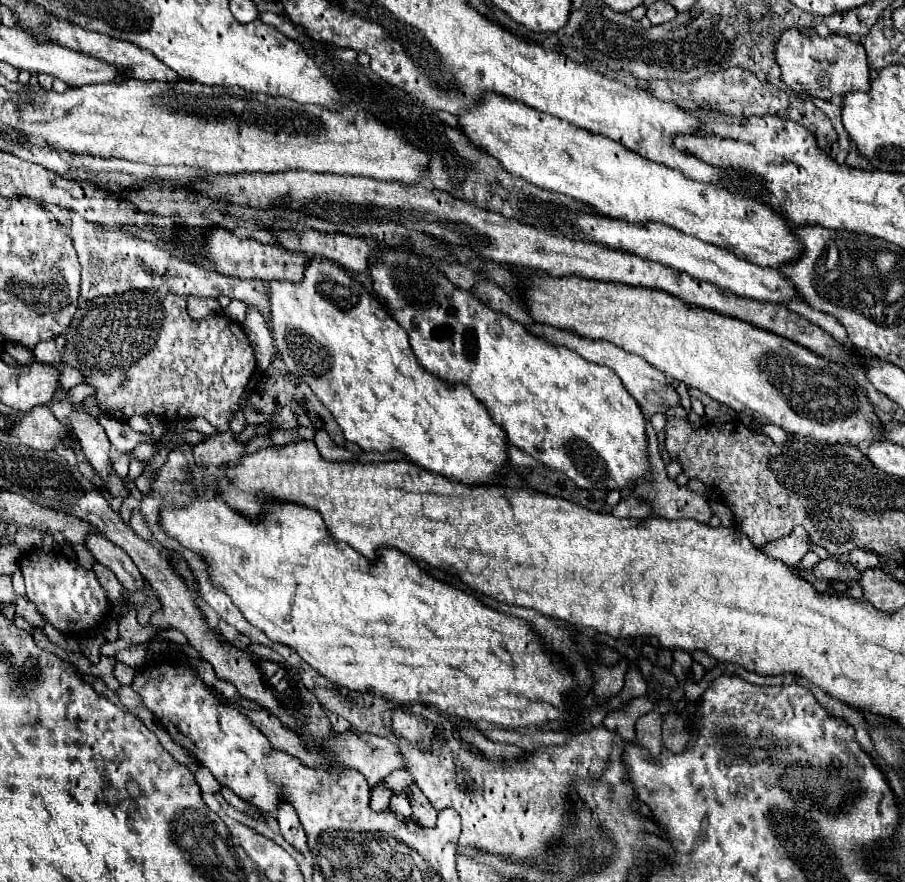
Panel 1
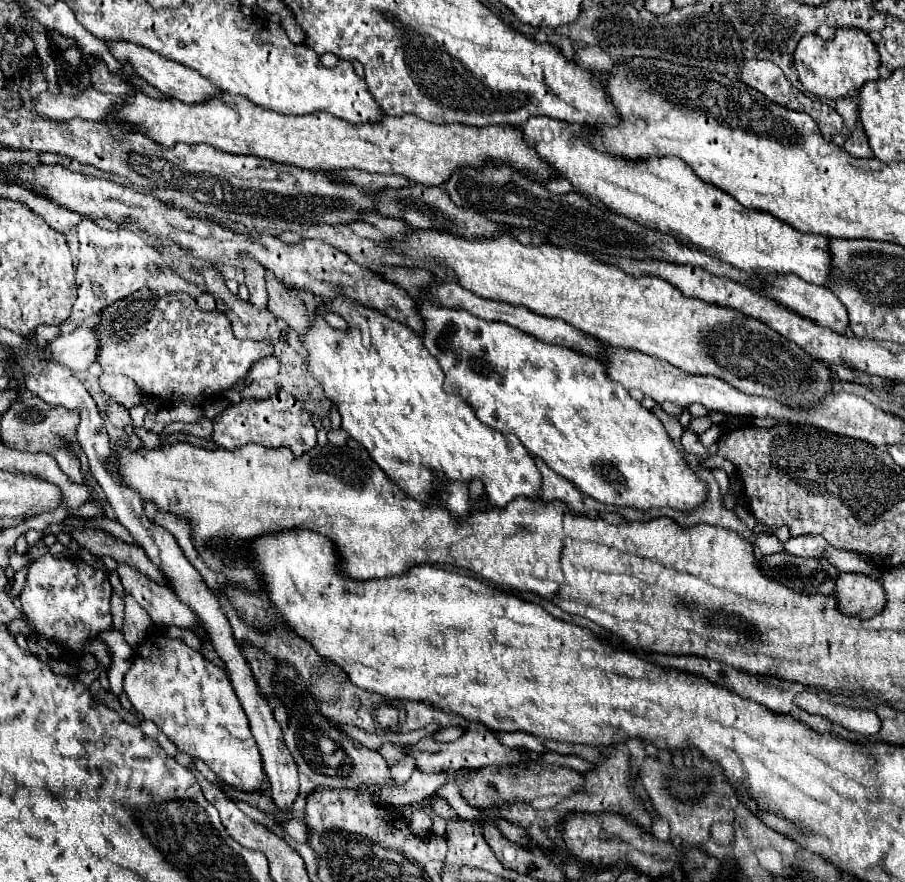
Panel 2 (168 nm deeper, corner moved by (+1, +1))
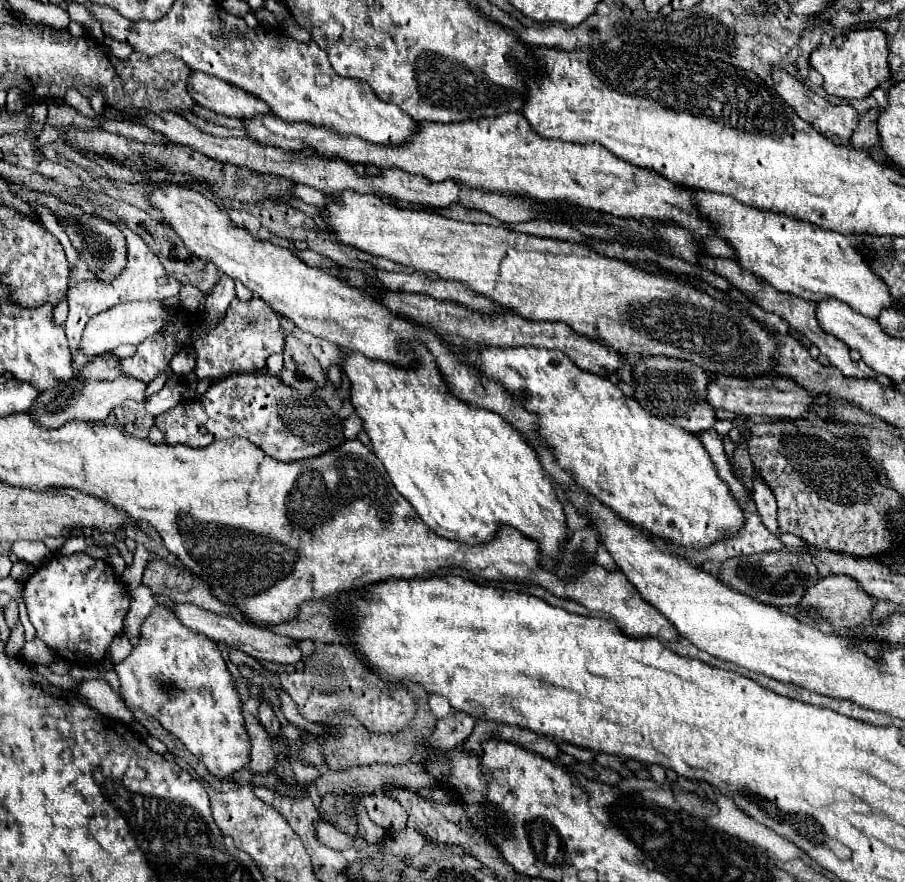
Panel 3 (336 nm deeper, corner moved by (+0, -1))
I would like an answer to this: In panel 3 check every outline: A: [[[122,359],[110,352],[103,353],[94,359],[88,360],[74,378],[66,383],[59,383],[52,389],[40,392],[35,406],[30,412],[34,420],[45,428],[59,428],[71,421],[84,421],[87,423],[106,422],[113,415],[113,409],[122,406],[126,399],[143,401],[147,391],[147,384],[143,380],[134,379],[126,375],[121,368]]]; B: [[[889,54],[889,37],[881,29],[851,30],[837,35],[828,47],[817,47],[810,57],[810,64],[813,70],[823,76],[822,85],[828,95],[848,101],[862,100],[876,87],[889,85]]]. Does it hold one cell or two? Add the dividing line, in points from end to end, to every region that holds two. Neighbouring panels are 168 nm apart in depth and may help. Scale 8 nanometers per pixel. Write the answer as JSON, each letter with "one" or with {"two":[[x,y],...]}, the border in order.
{"A":"one","B":"one"}

